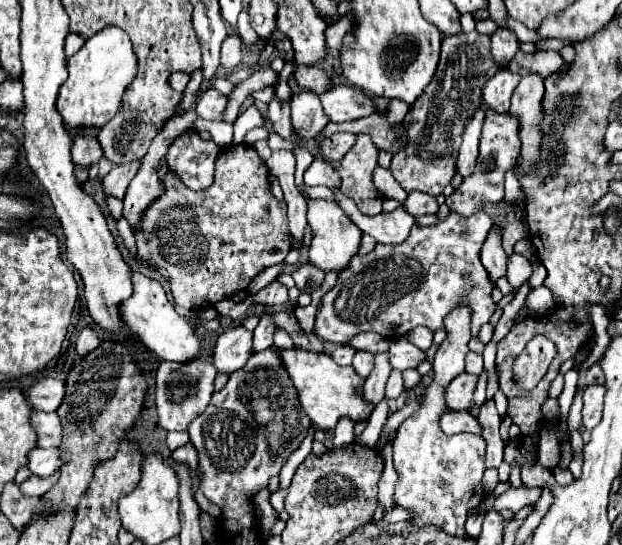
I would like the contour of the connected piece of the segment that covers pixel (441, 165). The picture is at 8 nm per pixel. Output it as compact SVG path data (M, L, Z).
M461 32L461 36L445 36L441 44L441 58L437 72L425 92L411 104L403 130L407 144L403 150L393 154L391 174L403 186L403 190L425 192L437 196L453 180L457 172L457 148L461 146L461 132L477 108L481 108L481 90L489 78L501 68L493 64L489 56L489 36L479 32Z

